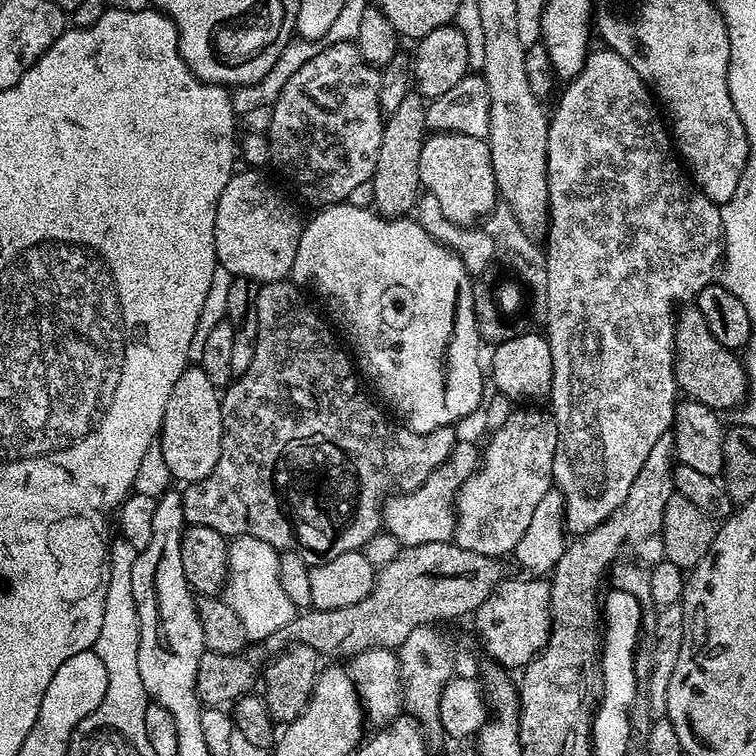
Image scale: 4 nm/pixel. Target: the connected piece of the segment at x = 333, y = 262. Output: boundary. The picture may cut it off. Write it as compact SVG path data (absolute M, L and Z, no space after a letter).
M347 202L343 204L330 204L321 207L317 212L320 213L309 224L307 221L303 225L300 241L298 242L298 254L294 256L294 266L290 276L297 285L303 286L305 289L313 288L324 299L325 306L332 311L333 317L331 316L331 319L334 321L334 324L334 319L336 319L337 325L335 324L335 327L339 329L342 336L342 331L344 331L345 337L343 336L343 339L346 341L346 344L346 339L348 339L349 345L347 344L347 347L354 357L354 363L359 375L369 385L372 383L376 387L377 393L375 392L375 395L393 413L396 411L397 414L395 413L395 415L407 427L413 428L416 432L433 432L439 428L455 426L462 418L466 418L466 414L470 414L475 408L481 407L485 394L484 384L479 380L482 341L480 331L476 325L476 311L474 310L474 298L472 297L474 280L466 268L462 266L462 262L458 257L445 244L438 243L433 236L426 234L426 230L422 230L422 226L414 218L389 218L377 214L372 208L359 208Z

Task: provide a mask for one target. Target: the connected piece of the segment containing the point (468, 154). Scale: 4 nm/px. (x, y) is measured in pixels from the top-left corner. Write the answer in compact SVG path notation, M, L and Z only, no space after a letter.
M437 132L429 135L422 146L418 174L424 192L434 194L442 206L442 214L450 222L476 226L492 215L498 203L496 179L487 139L470 138L457 132Z

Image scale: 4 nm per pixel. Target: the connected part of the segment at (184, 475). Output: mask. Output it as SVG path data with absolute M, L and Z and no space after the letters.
M199 366L185 368L178 382L174 382L174 390L170 390L170 399L166 402L166 414L160 423L158 437L173 481L184 480L183 483L189 485L197 480L205 480L220 457L223 432L221 393L214 382L206 378L206 370Z

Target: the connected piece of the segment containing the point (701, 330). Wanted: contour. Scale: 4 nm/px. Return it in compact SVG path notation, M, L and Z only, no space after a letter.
M684 306L676 312L674 346L676 361L672 369L676 375L676 386L687 399L717 410L735 409L744 403L748 394L748 376L744 373L741 357L712 337L695 306Z

